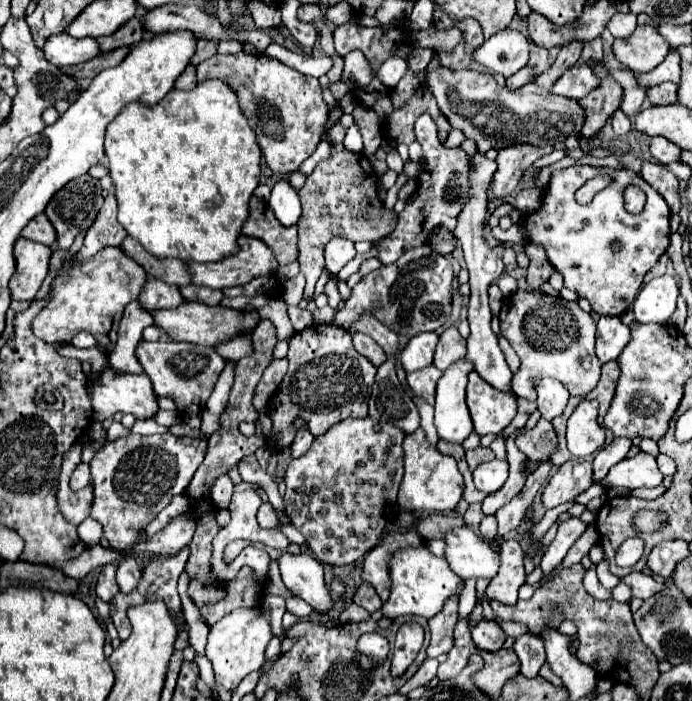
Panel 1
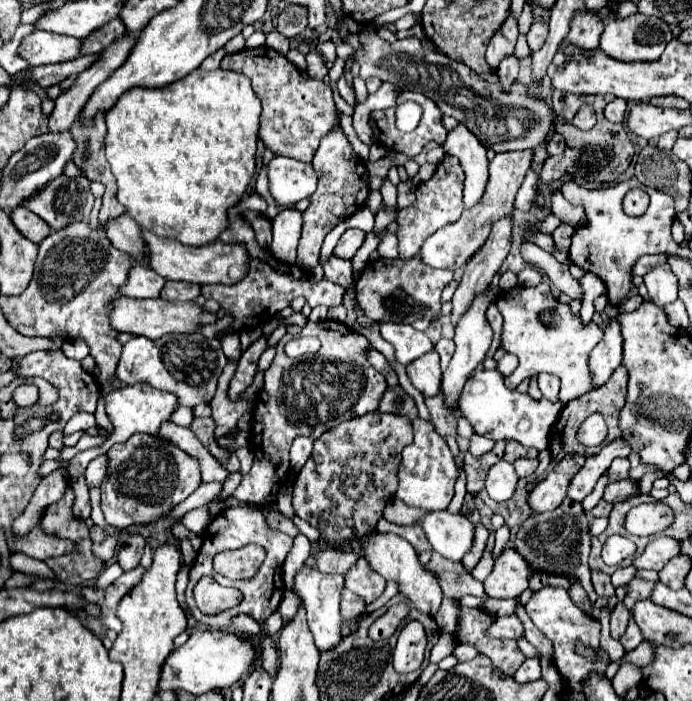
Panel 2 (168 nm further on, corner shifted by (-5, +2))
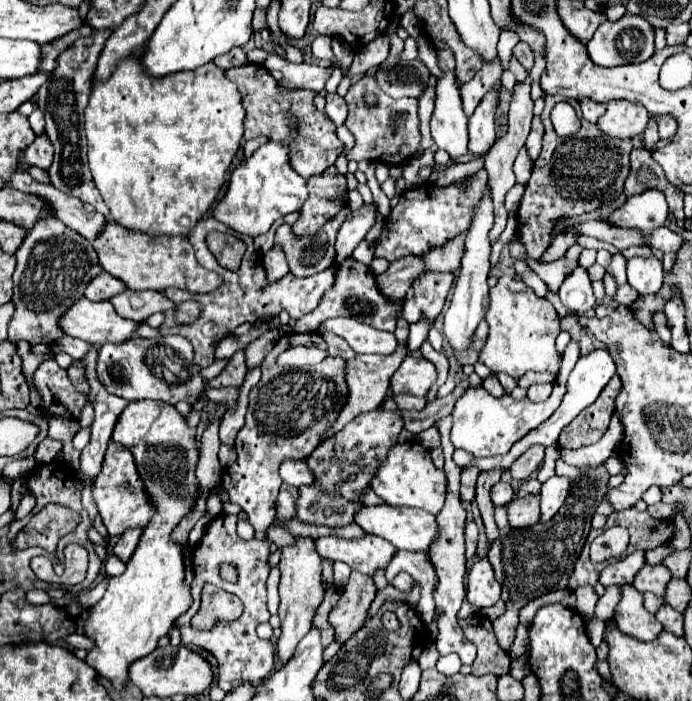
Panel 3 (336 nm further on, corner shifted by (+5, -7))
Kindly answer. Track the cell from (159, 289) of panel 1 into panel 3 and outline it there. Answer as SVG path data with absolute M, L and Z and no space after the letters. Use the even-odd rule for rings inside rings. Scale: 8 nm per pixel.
M103 272L89 282L89 286L85 290L85 298L95 300L95 302L109 300L109 298L113 298L113 294L121 294L121 290L127 290L125 282L117 282L117 278Z

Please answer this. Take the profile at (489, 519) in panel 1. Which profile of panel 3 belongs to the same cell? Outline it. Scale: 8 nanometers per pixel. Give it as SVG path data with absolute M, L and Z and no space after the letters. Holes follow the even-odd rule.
M467 522L467 526L465 526L465 544L467 544L465 556L467 558L473 558L477 552L477 538L479 538L479 532L477 532L475 522Z

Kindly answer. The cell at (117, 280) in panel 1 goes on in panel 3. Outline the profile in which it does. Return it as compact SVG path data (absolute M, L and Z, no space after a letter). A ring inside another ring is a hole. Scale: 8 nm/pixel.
M43 218L39 220L33 230L27 232L21 248L15 254L17 258L17 270L13 274L13 304L15 312L9 320L9 340L17 344L19 340L27 340L31 346L35 344L53 344L55 340L63 338L65 332L59 328L61 314L73 306L81 296L85 296L85 286L93 280L95 274L101 274L101 264L97 262L97 252L93 250L91 242L81 238L75 230L67 228L57 218Z

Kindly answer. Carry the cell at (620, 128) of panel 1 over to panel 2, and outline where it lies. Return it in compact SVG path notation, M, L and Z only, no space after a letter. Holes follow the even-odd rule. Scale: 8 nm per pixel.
M615 99L611 103L607 103L605 107L605 117L611 123L623 123L623 117L627 115L627 101L625 99Z

